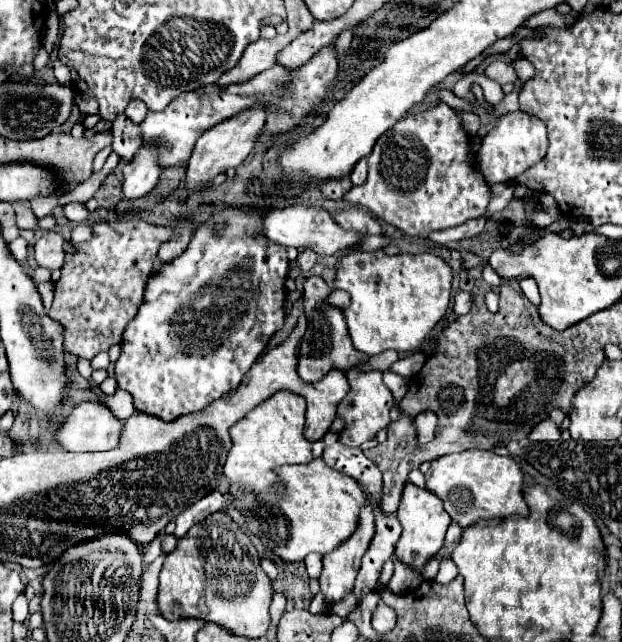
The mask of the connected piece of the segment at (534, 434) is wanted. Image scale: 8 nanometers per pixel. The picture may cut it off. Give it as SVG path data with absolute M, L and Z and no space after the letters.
M548 418L536 424L536 428L530 432L532 442L548 442L548 440L560 440L560 428Z

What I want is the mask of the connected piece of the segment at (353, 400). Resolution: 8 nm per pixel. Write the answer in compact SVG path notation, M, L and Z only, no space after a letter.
M348 372L350 392L344 396L344 400L338 404L338 418L344 420L344 428L340 432L340 442L348 448L358 448L362 442L372 440L378 430L386 428L390 424L390 412L394 408L394 396L382 382L382 372Z

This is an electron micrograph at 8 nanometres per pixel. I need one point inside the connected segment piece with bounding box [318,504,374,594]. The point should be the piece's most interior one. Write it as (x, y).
(340, 568)

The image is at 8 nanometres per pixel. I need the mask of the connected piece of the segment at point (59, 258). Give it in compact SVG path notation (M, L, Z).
M46 232L36 244L34 244L34 258L40 266L56 270L64 264L64 250L62 250L64 238L56 232Z

